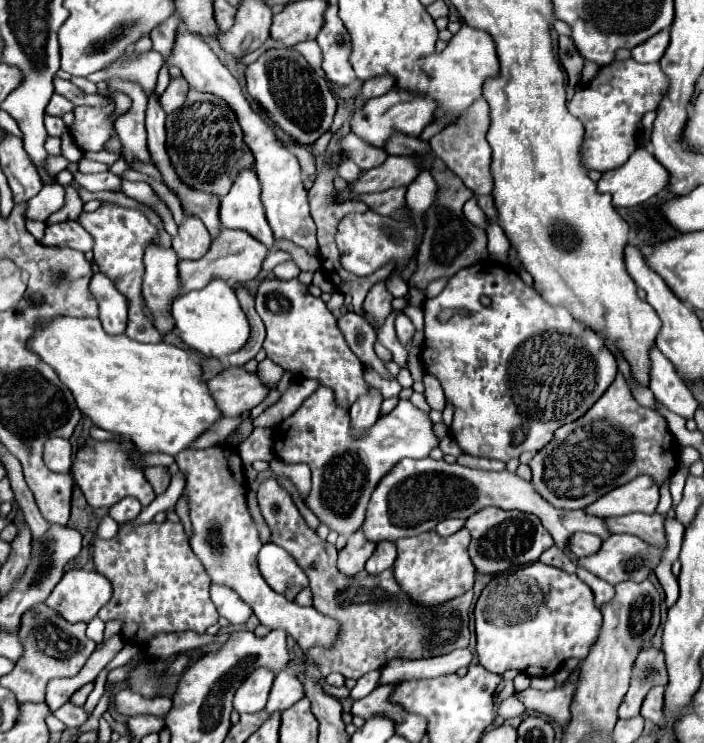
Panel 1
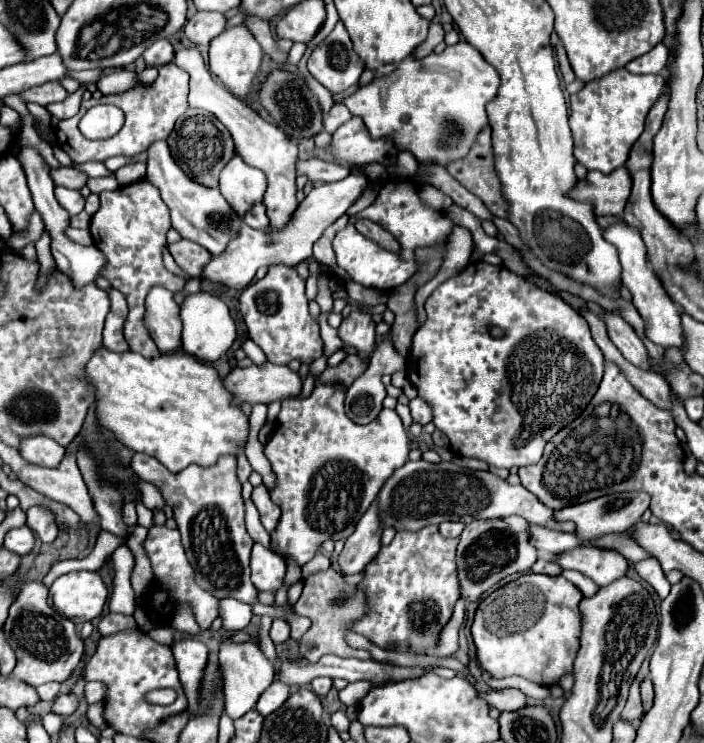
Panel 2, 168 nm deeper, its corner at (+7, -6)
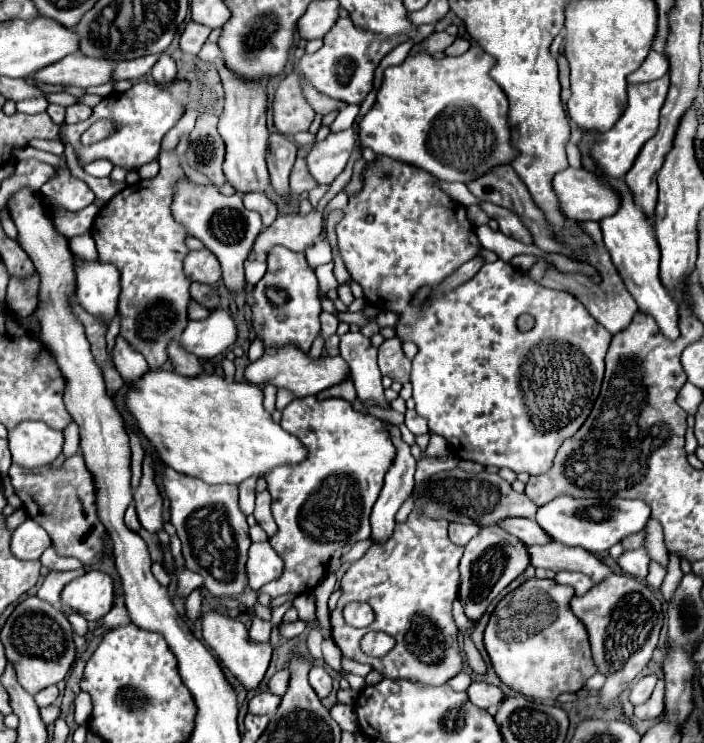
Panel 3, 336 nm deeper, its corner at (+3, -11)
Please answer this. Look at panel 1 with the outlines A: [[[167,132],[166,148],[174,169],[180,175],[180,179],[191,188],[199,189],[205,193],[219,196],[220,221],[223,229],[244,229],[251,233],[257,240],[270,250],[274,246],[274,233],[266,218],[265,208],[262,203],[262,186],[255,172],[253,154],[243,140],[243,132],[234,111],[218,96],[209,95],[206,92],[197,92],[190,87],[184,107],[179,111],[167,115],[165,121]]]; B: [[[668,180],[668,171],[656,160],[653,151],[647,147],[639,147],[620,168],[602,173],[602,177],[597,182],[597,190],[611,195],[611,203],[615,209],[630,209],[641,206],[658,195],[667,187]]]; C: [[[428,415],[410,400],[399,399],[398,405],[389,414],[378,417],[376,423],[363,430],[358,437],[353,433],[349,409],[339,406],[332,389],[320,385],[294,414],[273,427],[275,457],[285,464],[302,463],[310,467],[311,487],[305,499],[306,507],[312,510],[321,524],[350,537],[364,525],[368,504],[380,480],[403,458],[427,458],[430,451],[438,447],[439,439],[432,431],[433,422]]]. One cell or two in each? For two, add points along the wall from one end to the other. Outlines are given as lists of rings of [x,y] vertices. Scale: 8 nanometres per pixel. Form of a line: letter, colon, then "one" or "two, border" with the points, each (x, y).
A: two, border (252, 168), (242, 168), (233, 178), (231, 185), (221, 199)
B: one
C: one

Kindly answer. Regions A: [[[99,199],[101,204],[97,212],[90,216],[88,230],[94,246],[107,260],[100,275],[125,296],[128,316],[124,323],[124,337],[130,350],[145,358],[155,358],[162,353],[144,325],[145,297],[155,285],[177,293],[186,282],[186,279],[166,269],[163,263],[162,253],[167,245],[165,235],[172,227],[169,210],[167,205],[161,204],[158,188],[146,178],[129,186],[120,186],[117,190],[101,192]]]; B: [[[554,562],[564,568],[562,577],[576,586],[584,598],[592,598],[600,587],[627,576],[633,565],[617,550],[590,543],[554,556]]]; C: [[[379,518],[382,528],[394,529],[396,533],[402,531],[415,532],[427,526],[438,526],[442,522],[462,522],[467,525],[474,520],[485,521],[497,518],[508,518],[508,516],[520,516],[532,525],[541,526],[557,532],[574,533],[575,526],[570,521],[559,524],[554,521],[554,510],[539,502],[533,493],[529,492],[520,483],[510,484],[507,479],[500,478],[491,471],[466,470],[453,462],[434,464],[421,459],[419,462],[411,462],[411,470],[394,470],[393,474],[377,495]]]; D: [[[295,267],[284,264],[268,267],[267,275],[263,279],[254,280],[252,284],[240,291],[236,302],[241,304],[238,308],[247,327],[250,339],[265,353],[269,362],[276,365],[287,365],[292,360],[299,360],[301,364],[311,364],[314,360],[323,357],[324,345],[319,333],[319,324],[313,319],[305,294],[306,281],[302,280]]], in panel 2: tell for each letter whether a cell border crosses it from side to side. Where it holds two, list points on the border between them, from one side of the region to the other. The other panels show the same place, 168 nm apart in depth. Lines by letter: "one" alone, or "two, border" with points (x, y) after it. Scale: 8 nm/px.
A: one
B: two, border (564, 570), (574, 569), (581, 571), (600, 586)
C: one
D: one

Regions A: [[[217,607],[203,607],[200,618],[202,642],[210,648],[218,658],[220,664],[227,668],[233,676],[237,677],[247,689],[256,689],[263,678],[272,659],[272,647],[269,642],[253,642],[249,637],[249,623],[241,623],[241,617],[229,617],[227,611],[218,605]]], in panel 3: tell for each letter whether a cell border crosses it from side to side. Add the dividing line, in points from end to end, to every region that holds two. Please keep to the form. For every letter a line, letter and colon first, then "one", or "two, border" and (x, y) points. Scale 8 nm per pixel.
A: one

